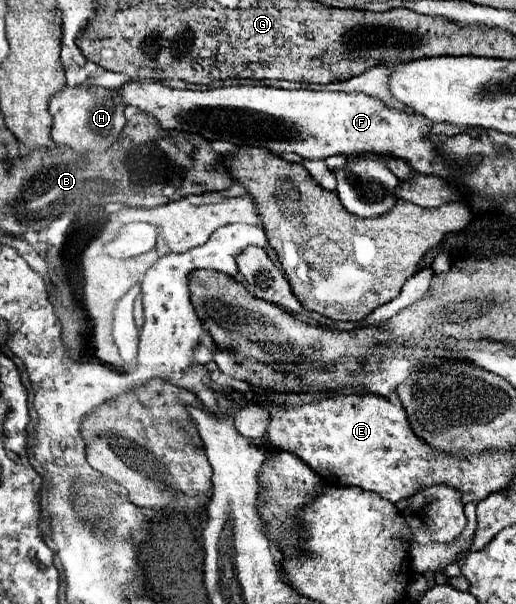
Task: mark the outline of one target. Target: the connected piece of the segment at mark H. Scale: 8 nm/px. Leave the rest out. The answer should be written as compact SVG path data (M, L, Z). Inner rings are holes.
M64 85L58 93L54 93L50 97L50 115L54 119L52 123L52 141L56 145L68 145L76 151L104 151L108 149L120 135L120 131L124 129L124 109L126 105L122 103L118 91L114 89L106 89L106 87L92 87L92 85L78 85L78 87L68 87Z

